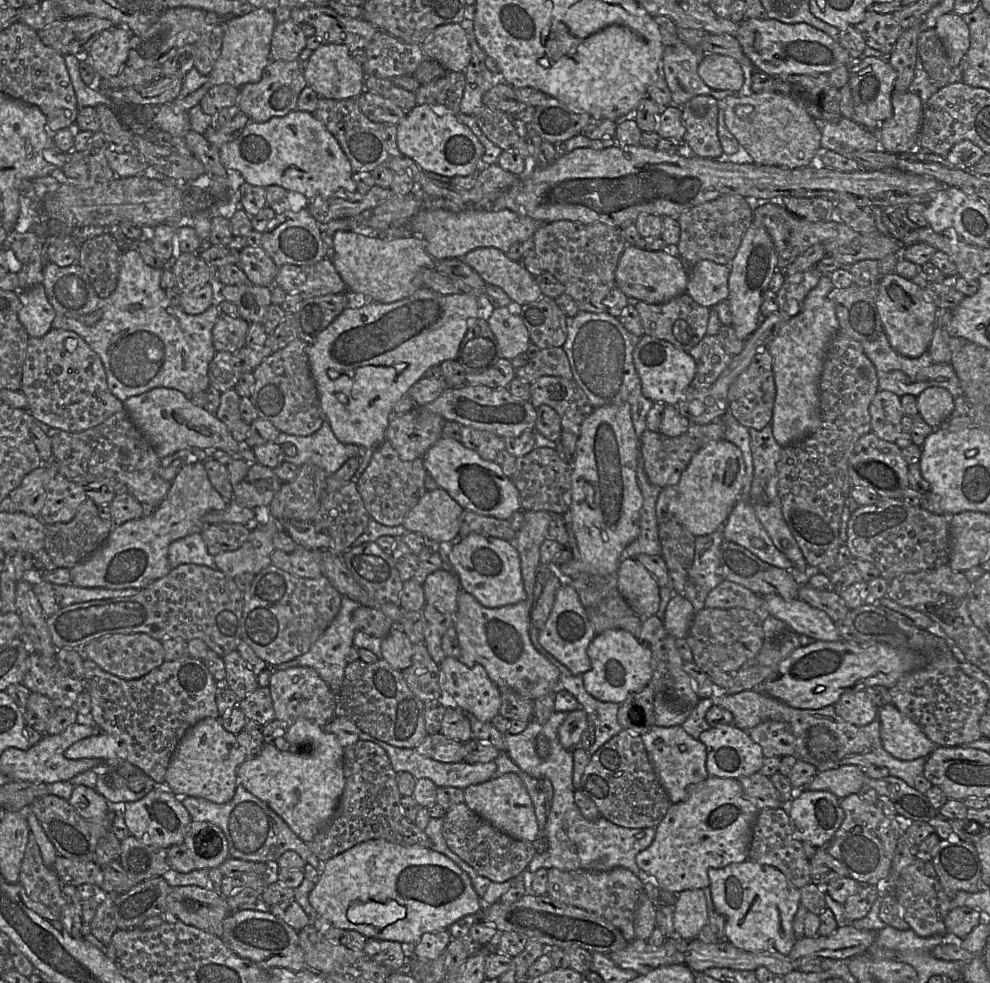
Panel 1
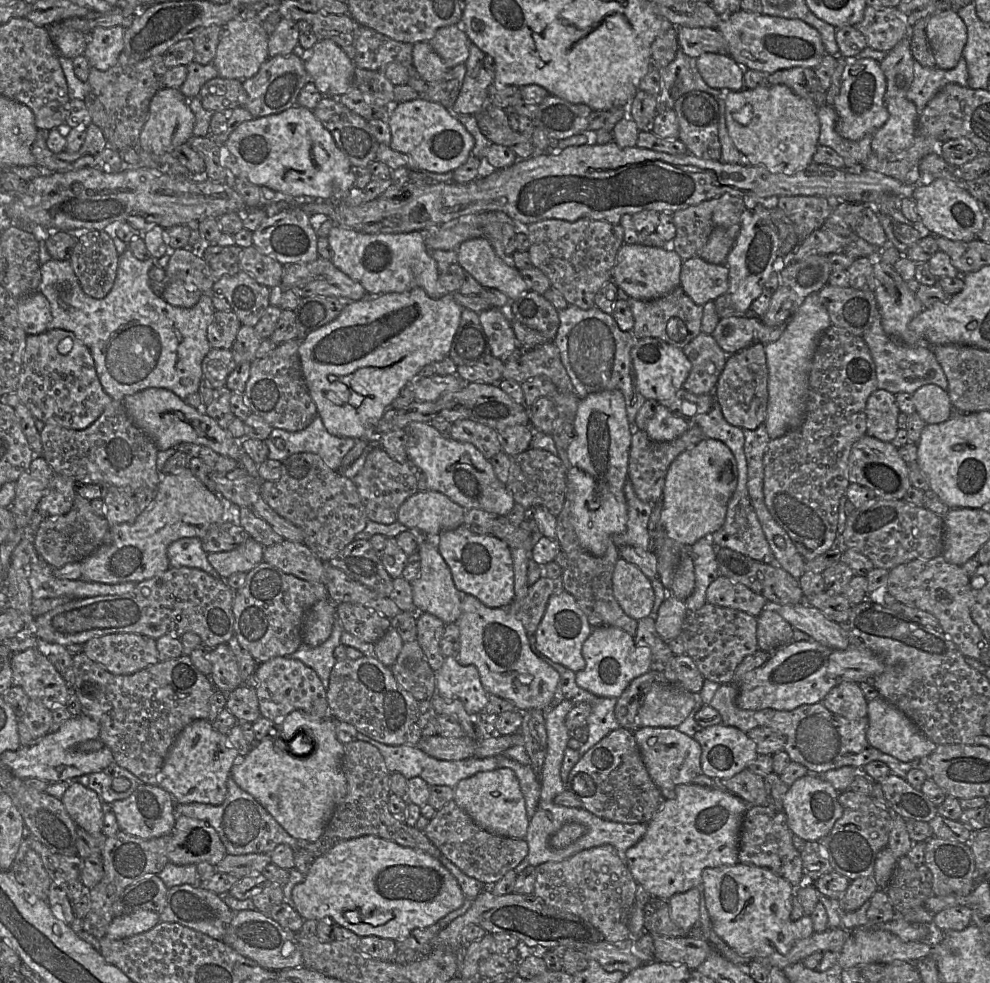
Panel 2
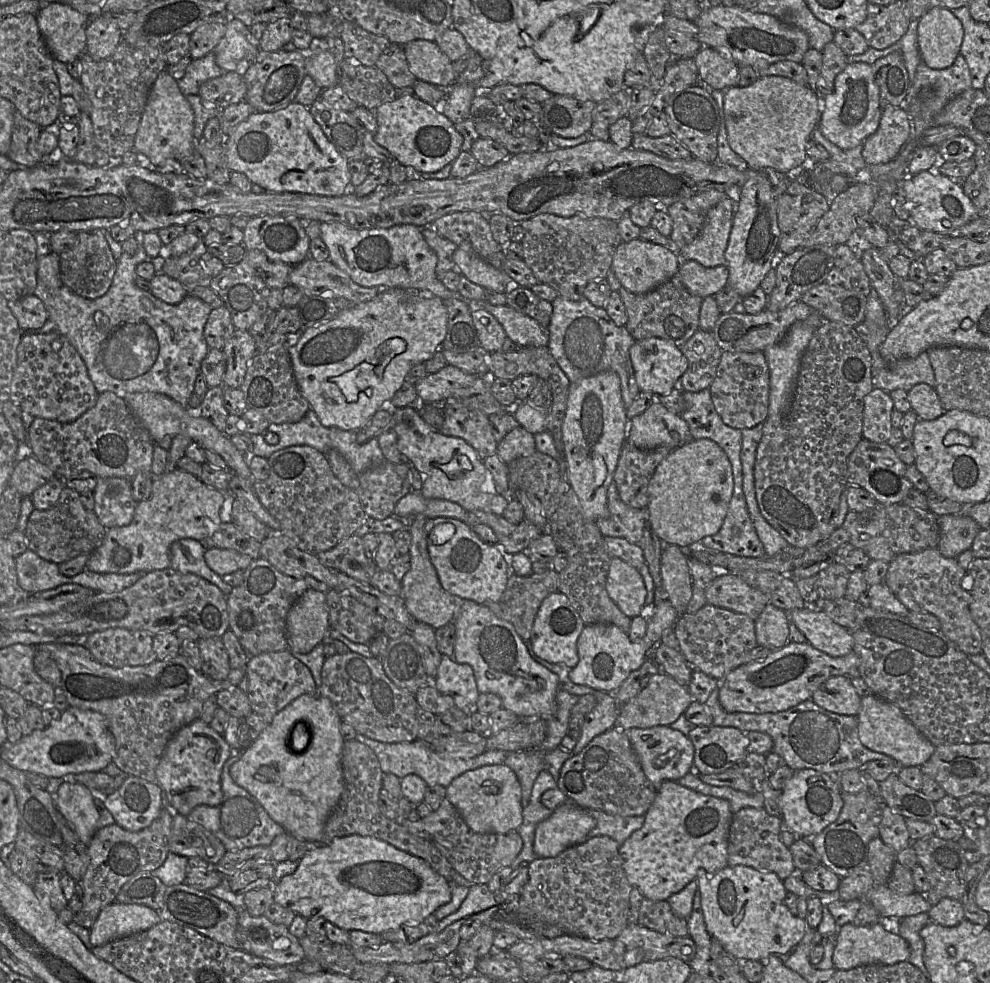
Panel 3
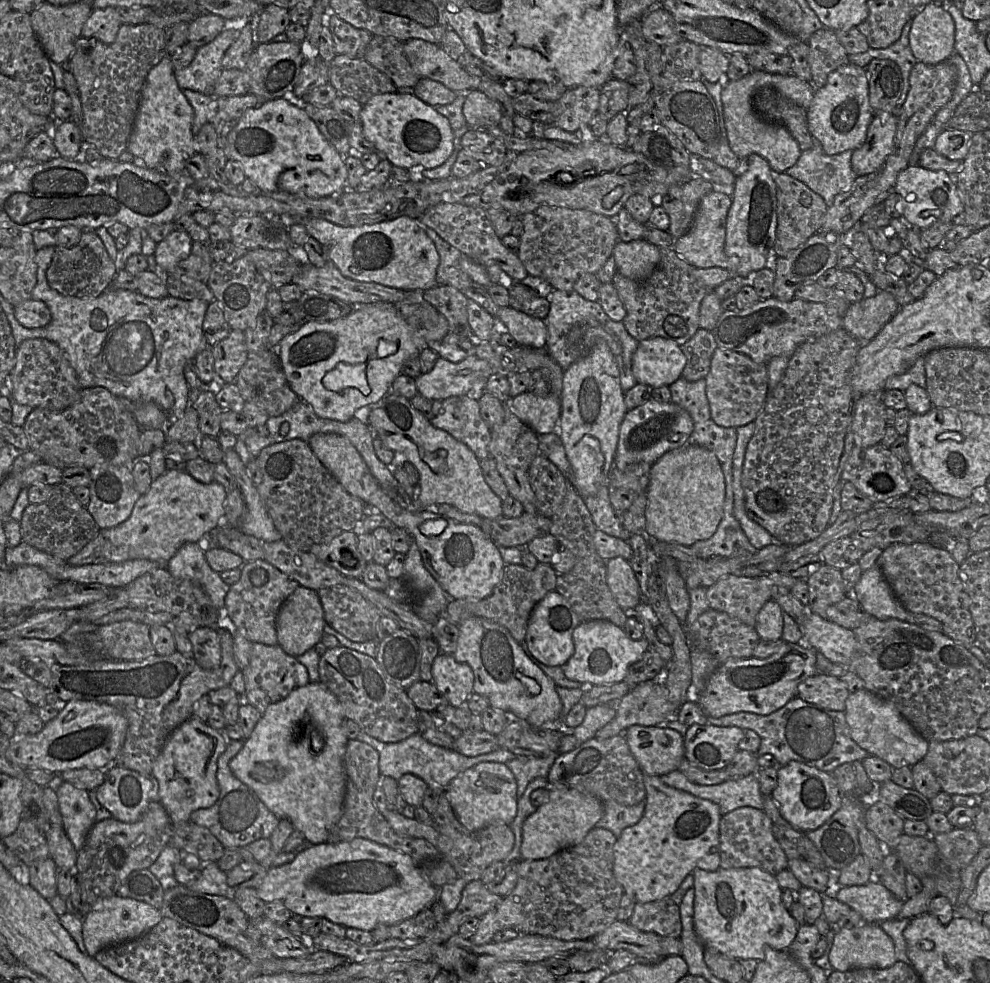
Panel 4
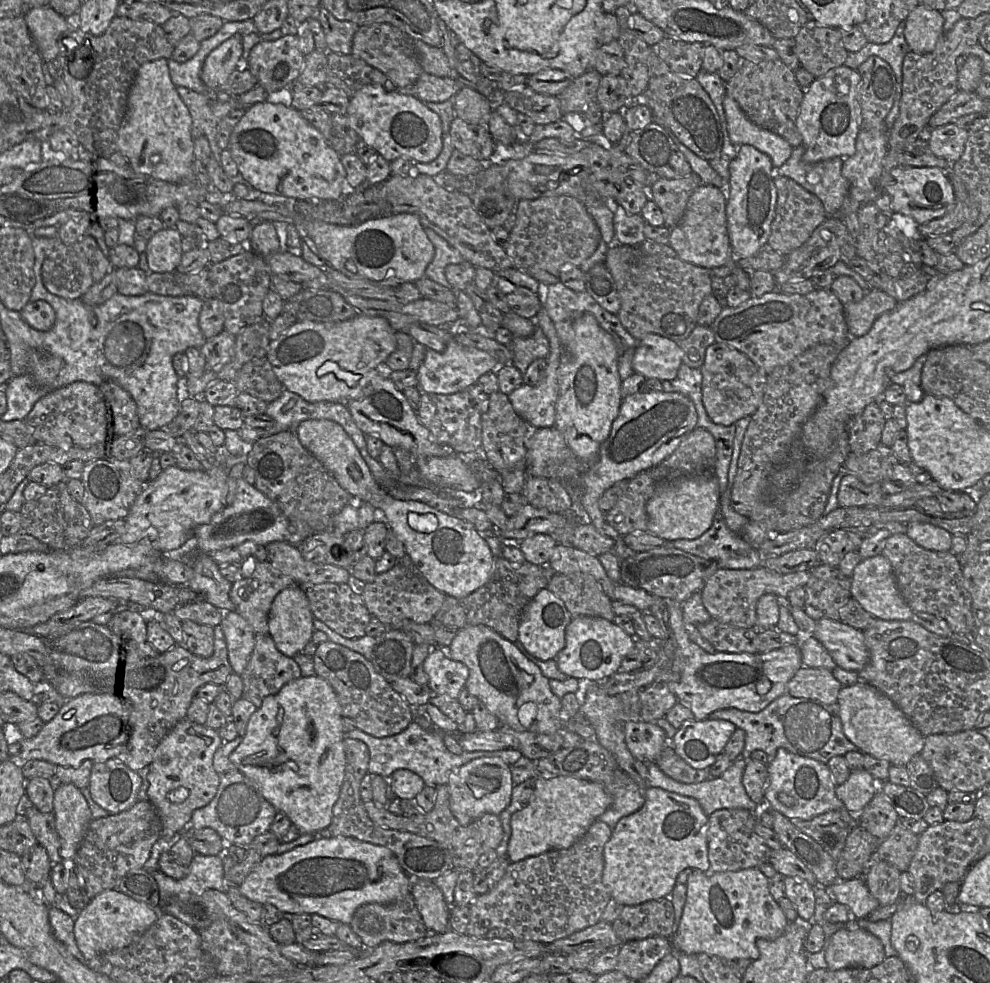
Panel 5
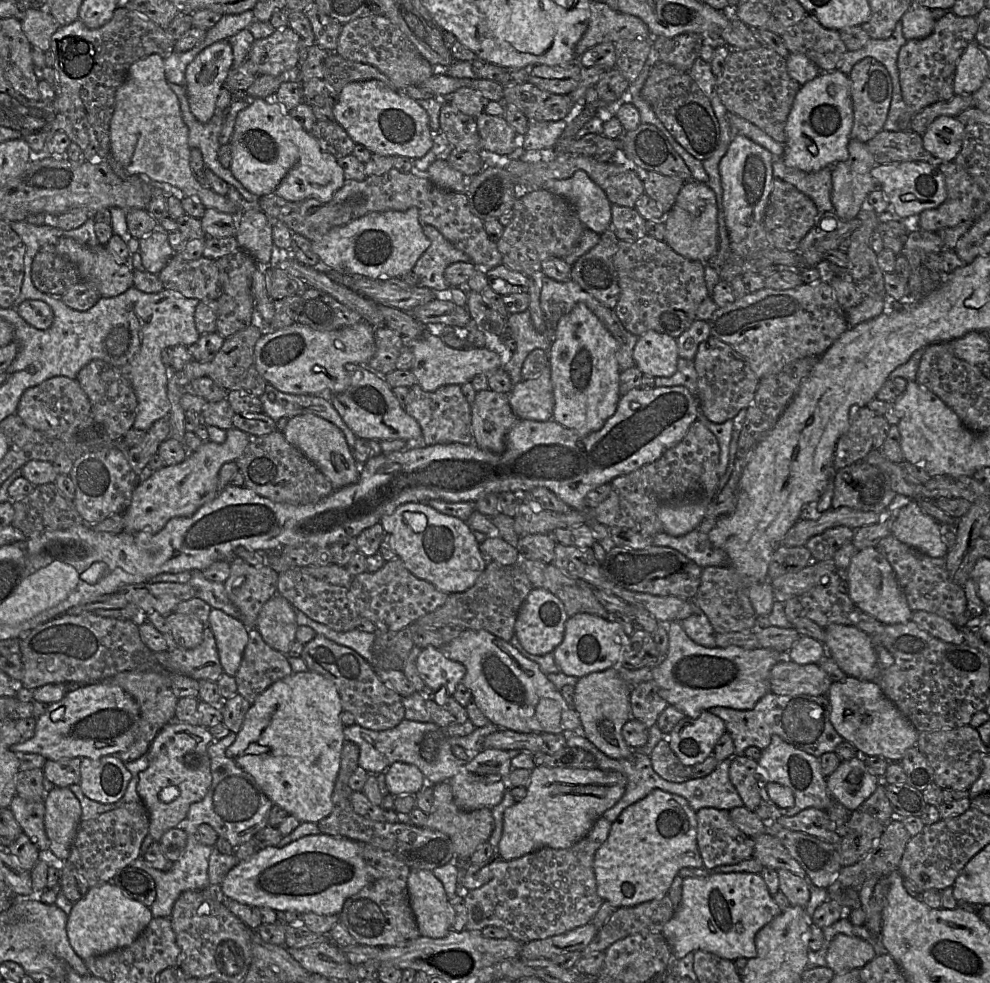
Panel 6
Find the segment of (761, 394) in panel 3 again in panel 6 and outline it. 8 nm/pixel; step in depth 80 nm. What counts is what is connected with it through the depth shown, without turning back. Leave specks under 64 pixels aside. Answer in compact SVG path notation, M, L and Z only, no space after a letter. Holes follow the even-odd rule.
M714 336L700 343L693 360L698 374L700 409L712 422L720 424L733 418L752 403L760 379L752 371L748 361L729 344Z

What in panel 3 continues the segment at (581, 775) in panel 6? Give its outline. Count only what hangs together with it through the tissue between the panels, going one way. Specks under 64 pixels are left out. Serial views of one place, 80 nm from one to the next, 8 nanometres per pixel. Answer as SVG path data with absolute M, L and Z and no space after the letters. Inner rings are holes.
M568 800L537 825L533 851L538 858L558 856L568 848L584 843L595 826L596 820L586 809Z

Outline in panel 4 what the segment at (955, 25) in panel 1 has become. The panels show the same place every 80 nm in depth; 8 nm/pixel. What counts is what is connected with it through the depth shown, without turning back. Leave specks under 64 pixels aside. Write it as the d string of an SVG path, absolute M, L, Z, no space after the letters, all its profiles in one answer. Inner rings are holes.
M926 4L911 21L909 43L918 61L934 65L955 53L955 23L942 4Z

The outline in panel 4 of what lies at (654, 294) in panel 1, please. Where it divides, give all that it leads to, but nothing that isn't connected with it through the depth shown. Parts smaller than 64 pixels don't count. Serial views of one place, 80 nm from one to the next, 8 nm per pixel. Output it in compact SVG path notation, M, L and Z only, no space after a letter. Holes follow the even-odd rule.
M634 240L618 241L613 249L617 272L636 281L648 278L660 261L660 248L650 242Z

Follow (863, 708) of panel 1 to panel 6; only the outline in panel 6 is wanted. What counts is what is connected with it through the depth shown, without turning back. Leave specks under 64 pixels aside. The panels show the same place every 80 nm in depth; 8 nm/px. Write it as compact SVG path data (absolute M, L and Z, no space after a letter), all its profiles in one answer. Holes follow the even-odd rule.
M780 661L770 671L770 692L776 695L826 696L832 680L817 664Z

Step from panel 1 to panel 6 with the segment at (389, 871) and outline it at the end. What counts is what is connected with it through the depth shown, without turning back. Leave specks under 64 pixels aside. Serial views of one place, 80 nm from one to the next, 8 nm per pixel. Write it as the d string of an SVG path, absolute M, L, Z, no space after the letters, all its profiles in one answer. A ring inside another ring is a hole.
M325 834L304 836L286 846L260 849L248 859L239 862L223 878L220 889L226 899L254 907L268 907L276 912L312 912L318 915L338 916L344 902L377 879L377 871L367 864L357 841L343 836Z

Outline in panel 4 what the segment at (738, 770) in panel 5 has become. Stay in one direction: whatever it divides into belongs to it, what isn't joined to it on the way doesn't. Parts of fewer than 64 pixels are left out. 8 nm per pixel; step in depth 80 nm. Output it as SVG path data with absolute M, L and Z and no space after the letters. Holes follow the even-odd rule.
M678 770L660 776L660 779L669 787L717 804L721 815L740 807L752 807L759 810L764 808L764 796L760 792L760 785L756 774L732 778L716 785L692 783Z

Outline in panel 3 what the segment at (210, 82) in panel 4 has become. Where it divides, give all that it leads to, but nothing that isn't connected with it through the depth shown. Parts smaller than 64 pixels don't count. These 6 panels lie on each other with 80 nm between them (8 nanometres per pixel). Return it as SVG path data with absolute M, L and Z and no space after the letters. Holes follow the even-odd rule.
M212 51L202 58L193 59L185 75L177 83L185 96L194 95L199 93L203 83L218 78L223 73L224 71L217 65L214 51Z

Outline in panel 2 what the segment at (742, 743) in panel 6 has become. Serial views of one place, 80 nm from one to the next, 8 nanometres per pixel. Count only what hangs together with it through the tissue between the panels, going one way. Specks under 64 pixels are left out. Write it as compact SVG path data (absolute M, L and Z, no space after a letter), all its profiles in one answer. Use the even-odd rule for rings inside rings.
M734 683L721 684L709 703L712 708L720 713L722 717L721 725L735 727L744 733L757 727L772 729L784 737L784 752L789 755L791 761L805 766L809 773L822 775L829 770L845 766L863 768L872 761L881 761L890 768L892 774L905 779L911 769L918 768L920 760L902 762L872 747L866 737L867 717L849 720L830 712L821 703L801 705L791 711L743 710L736 704L737 696L737 685Z

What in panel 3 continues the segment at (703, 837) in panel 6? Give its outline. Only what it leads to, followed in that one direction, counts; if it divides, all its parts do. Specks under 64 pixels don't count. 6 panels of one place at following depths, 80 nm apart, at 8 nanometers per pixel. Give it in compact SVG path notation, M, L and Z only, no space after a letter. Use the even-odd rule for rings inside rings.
M743 808L732 815L728 832L728 866L744 865L775 873L782 881L796 869L789 847L780 840L782 818L768 814L764 808Z

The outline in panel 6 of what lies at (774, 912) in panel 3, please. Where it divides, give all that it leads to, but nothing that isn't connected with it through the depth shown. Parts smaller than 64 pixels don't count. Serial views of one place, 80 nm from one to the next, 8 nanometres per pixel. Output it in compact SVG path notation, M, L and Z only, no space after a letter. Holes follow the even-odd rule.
M729 872L707 877L687 877L682 883L680 906L664 925L661 934L669 943L674 959L680 959L697 950L711 952L732 961L738 958L750 959L757 955L756 933L781 913L782 909L774 901L759 873Z

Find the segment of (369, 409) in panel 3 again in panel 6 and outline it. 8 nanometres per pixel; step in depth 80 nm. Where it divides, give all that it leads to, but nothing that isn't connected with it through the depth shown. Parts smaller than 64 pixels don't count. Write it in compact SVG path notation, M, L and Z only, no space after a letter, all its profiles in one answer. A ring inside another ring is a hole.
M365 321L328 332L299 323L275 331L266 329L255 344L253 365L268 384L284 393L327 396L342 392L359 366L371 372L368 363L376 351L374 331Z

